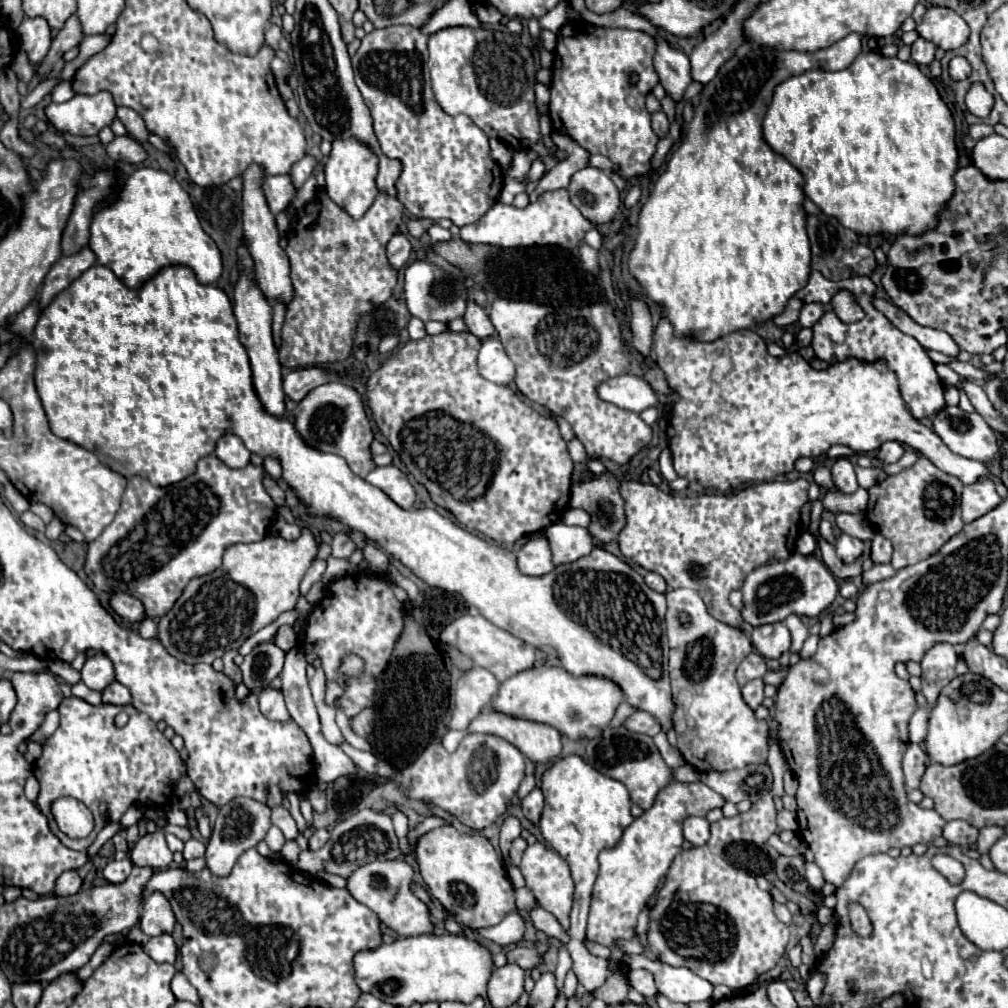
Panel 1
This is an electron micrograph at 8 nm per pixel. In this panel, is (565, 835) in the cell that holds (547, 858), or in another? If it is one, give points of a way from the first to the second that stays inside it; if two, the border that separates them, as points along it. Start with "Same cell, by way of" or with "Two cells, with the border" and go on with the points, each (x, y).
Two cells, with the border (545, 843), (548, 843), (566, 860), (575, 884), (573, 906), (570, 912), (570, 927), (568, 929)

